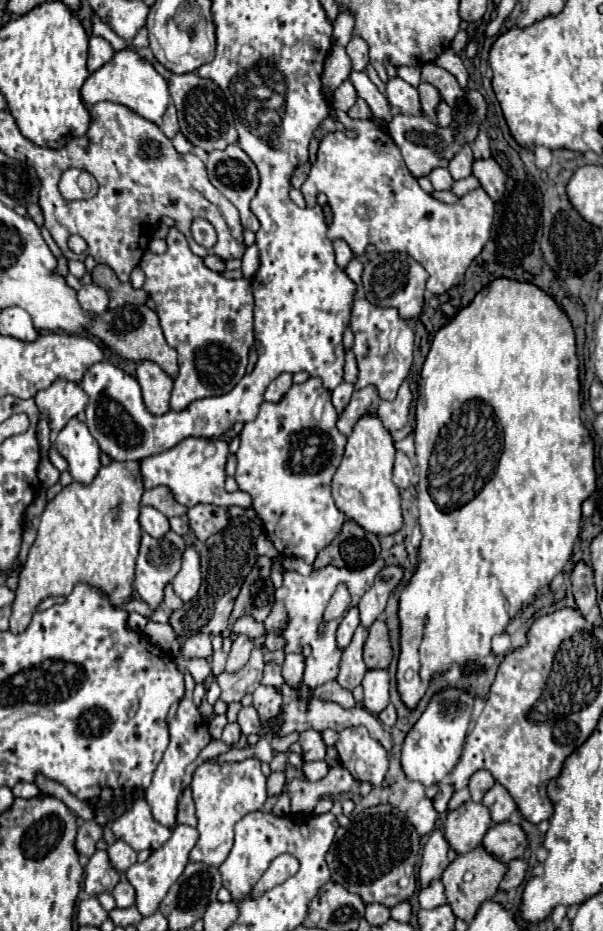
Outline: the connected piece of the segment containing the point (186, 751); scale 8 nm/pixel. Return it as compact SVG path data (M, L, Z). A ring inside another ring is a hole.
M184 696L180 706L178 706L176 716L170 722L170 744L168 744L168 748L164 752L162 762L158 764L158 768L154 772L150 788L146 790L146 802L150 804L154 818L162 826L168 826L168 828L176 826L176 802L178 802L178 796L180 796L180 782L182 782L184 770L186 770L188 764L192 764L196 760L200 750L210 740L212 740L212 736L208 732L208 722L198 712L198 706L194 704L194 700L190 696Z

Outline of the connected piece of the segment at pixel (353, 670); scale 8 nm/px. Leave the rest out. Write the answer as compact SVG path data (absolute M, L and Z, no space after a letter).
M358 626L350 646L342 650L340 672L338 672L336 682L346 690L354 690L356 686L360 686L360 682L366 674L366 666L362 660L362 646L364 646L366 636L368 636L368 630L364 626Z

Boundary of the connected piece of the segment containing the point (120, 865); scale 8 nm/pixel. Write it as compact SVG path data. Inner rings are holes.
M116 840L114 844L108 846L108 858L114 870L118 870L120 874L124 874L132 864L136 864L136 850L132 850L126 842Z

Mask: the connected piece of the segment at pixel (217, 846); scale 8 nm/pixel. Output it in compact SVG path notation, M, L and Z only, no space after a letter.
M246 758L242 762L204 762L194 770L192 776L192 796L196 804L198 832L200 838L190 852L192 862L204 862L208 866L220 866L230 850L234 838L234 824L250 812L262 810L266 802L266 776L260 770L258 758Z

